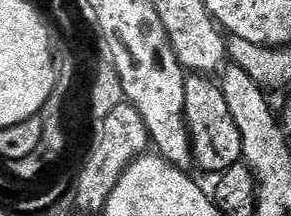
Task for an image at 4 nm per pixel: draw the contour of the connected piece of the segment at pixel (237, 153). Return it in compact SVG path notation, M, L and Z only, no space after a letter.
M191 73L185 79L185 123L187 134L191 136L191 155L196 166L200 165L207 173L218 175L225 172L233 163L243 161L243 144L241 131L237 131L237 123L233 123L233 114L229 112L229 103L225 103L223 86L218 80L202 73Z

